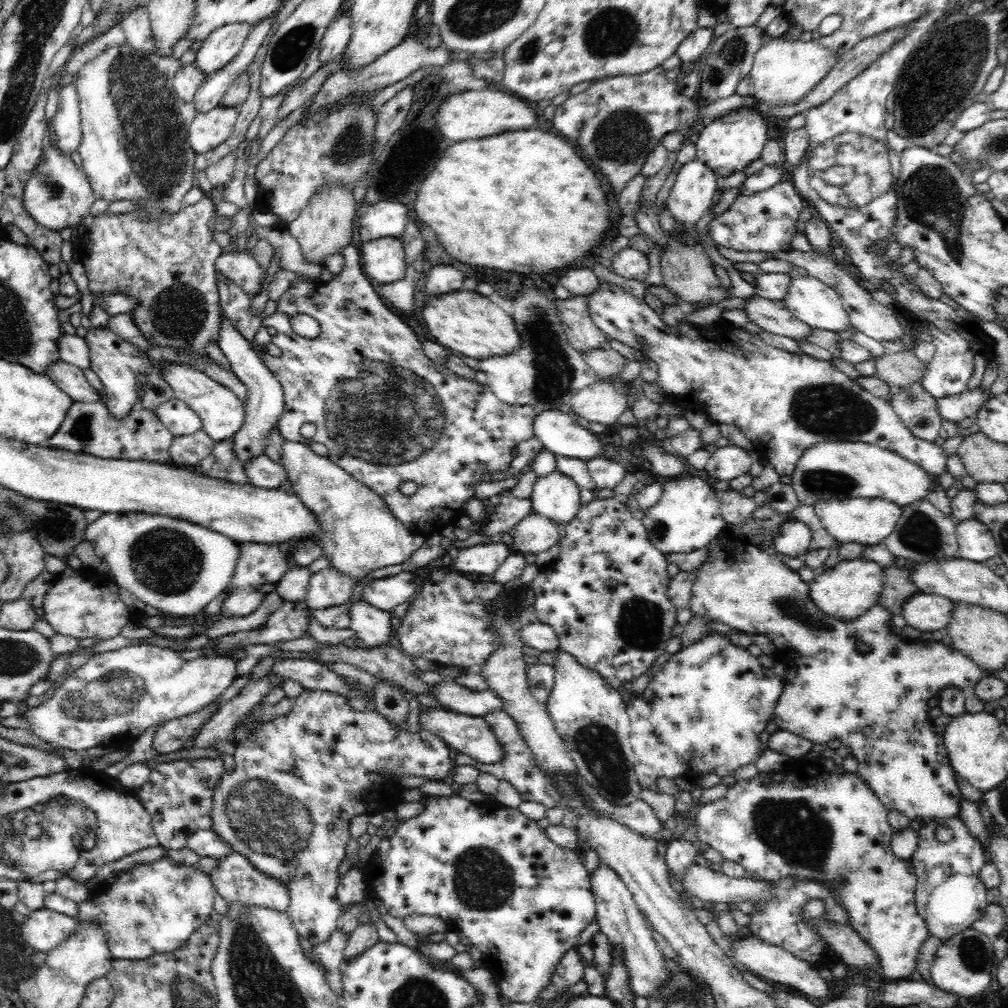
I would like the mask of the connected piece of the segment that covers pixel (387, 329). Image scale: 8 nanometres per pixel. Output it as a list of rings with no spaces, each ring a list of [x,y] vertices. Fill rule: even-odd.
[[[354,245],[345,246],[341,250],[342,256],[344,256],[345,264],[344,268],[340,270],[339,274],[334,275],[332,282],[320,282],[320,290],[330,290],[330,292],[312,292],[312,294],[306,294],[304,296],[304,281],[294,279],[289,288],[276,300],[277,307],[273,314],[263,318],[262,326],[258,328],[258,332],[254,334],[252,338],[252,346],[258,353],[258,356],[264,361],[264,364],[268,367],[268,370],[278,379],[281,385],[283,385],[283,399],[284,408],[278,416],[277,427],[280,429],[280,434],[286,441],[295,443],[304,443],[310,445],[312,442],[318,442],[318,444],[324,444],[328,448],[328,459],[338,466],[341,466],[343,470],[352,476],[355,480],[365,484],[366,488],[370,488],[377,496],[380,496],[381,500],[384,500],[386,507],[390,510],[390,513],[394,518],[406,528],[410,533],[420,535],[426,539],[430,538],[432,532],[440,532],[444,526],[436,526],[436,524],[448,524],[454,523],[456,519],[461,518],[462,506],[468,501],[468,498],[475,496],[475,488],[480,484],[480,476],[484,472],[496,472],[496,470],[509,470],[509,466],[512,463],[512,448],[520,444],[523,440],[528,440],[534,437],[532,432],[532,420],[536,416],[536,410],[533,406],[528,404],[524,406],[506,404],[502,402],[494,393],[485,385],[482,386],[475,381],[468,381],[454,372],[446,369],[444,365],[436,364],[424,354],[419,329],[417,326],[408,323],[400,314],[396,313],[390,306],[388,306],[377,292],[377,287],[371,282],[363,272],[363,266],[361,262],[360,251]],[[296,314],[308,314],[316,321],[318,321],[320,332],[316,338],[302,338],[298,336],[291,325],[291,320]],[[272,342],[276,344],[282,351],[281,357],[274,357],[268,355],[264,351],[265,344]],[[306,422],[312,422],[316,424],[316,435],[311,439],[304,439],[300,435],[300,428],[302,424]],[[412,481],[418,484],[418,490],[413,496],[404,496],[400,492],[400,484],[402,482]]]

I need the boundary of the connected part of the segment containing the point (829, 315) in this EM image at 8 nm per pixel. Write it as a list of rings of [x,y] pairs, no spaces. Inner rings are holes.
[[[812,276],[792,277],[782,302],[792,316],[810,328],[838,333],[850,325],[842,297],[831,286]]]

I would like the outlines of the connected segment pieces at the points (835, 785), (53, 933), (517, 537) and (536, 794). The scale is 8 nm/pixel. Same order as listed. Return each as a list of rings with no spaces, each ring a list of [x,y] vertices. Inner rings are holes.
[[[791,758],[788,760],[787,767],[784,767],[782,770],[758,771],[750,780],[739,780],[734,782],[734,784],[729,784],[724,796],[699,804],[692,813],[690,826],[692,827],[693,834],[701,843],[706,843],[714,850],[718,850],[722,854],[723,860],[730,860],[740,864],[746,871],[752,872],[756,879],[772,882],[772,880],[794,876],[802,880],[827,880],[827,882],[831,882],[837,895],[841,896],[841,903],[851,920],[851,927],[861,936],[862,941],[868,943],[876,951],[876,955],[880,959],[880,967],[882,967],[882,972],[880,972],[880,975],[882,975],[881,979],[883,981],[910,980],[911,975],[917,971],[922,945],[931,934],[926,921],[919,915],[918,908],[915,905],[917,876],[911,859],[902,860],[896,858],[891,849],[890,840],[892,840],[892,834],[895,830],[887,821],[887,814],[888,809],[878,800],[876,793],[872,792],[868,783],[862,780],[855,772],[844,769],[830,772],[824,766],[814,768],[814,764],[806,762],[806,758]]]
[[[46,908],[33,911],[22,927],[22,936],[40,952],[58,948],[79,927],[77,916],[66,916]]]
[[[534,512],[522,518],[510,532],[514,551],[537,555],[551,548],[559,540],[556,525],[554,520]]]
[[[504,710],[484,712],[480,717],[484,719],[484,723],[488,724],[488,728],[490,728],[494,737],[497,738],[497,743],[500,744],[502,752],[500,760],[490,764],[482,764],[471,756],[457,751],[454,752],[456,766],[471,766],[478,769],[480,773],[493,774],[499,781],[508,781],[520,793],[523,801],[537,802],[538,804],[543,804],[546,808],[556,808],[556,806],[562,805],[560,792],[552,786],[548,776],[536,765],[530,748],[524,743],[523,738],[520,737],[514,719]]]

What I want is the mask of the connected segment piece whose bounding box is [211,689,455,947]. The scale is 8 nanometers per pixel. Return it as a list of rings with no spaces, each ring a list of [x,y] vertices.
[[[303,689],[300,696],[295,698],[294,706],[288,714],[276,716],[261,729],[254,733],[248,740],[242,742],[240,748],[236,748],[234,754],[235,770],[222,775],[220,782],[216,785],[213,796],[212,809],[212,826],[211,829],[224,842],[227,842],[234,852],[238,852],[245,856],[252,866],[259,870],[262,874],[270,878],[277,878],[289,888],[290,904],[288,915],[291,919],[292,926],[300,937],[306,939],[314,947],[324,944],[332,932],[337,928],[337,920],[341,910],[341,904],[336,897],[336,886],[339,878],[336,877],[336,868],[344,857],[344,847],[351,836],[348,832],[348,824],[350,819],[360,814],[373,815],[384,812],[384,810],[394,809],[399,804],[404,804],[409,799],[409,794],[394,779],[388,777],[386,772],[394,772],[394,776],[402,778],[402,776],[423,776],[434,781],[446,781],[452,770],[455,768],[450,759],[452,751],[440,737],[432,735],[430,731],[420,729],[416,734],[410,734],[404,727],[392,726],[386,718],[382,717],[378,712],[358,712],[350,705],[348,699],[340,693]]]

